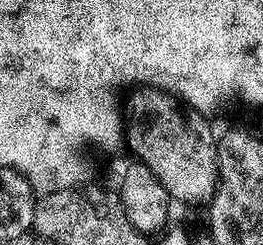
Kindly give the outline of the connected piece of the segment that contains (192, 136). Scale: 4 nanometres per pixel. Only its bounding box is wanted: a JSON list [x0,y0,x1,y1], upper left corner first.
[128,88,218,206]

